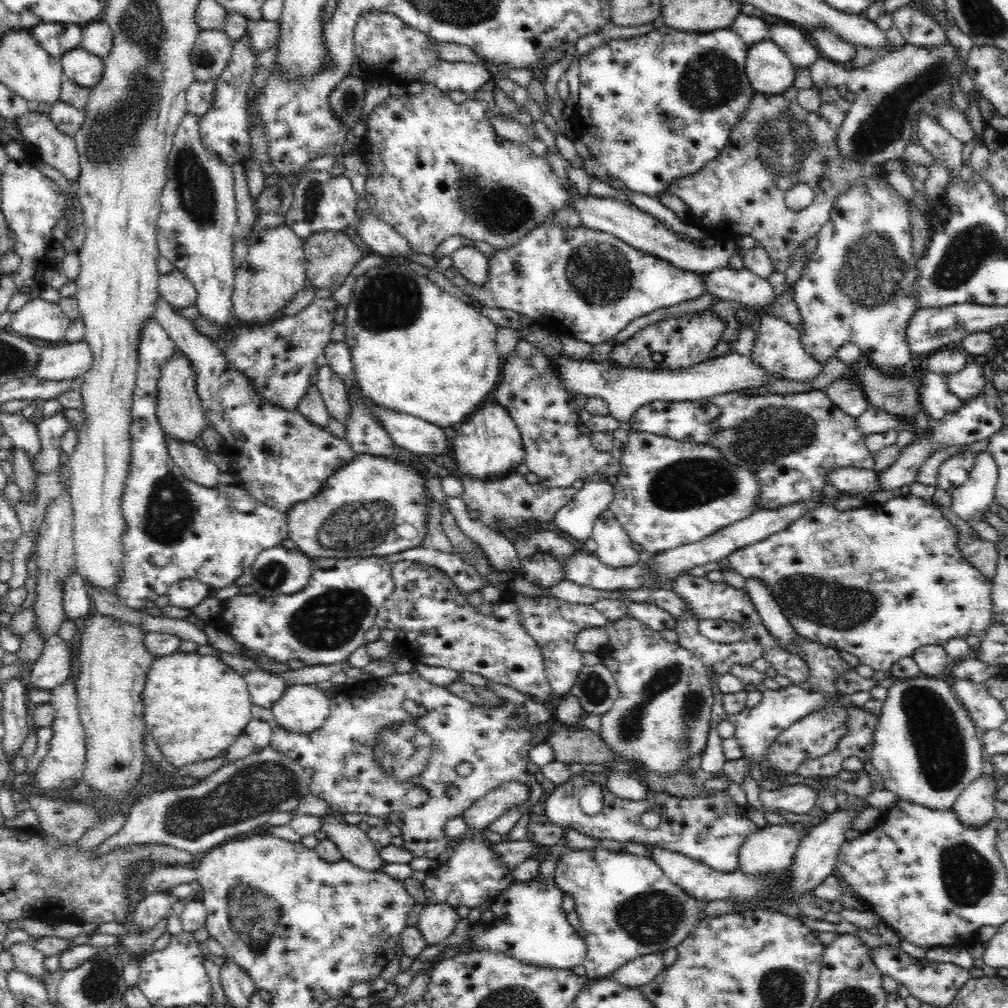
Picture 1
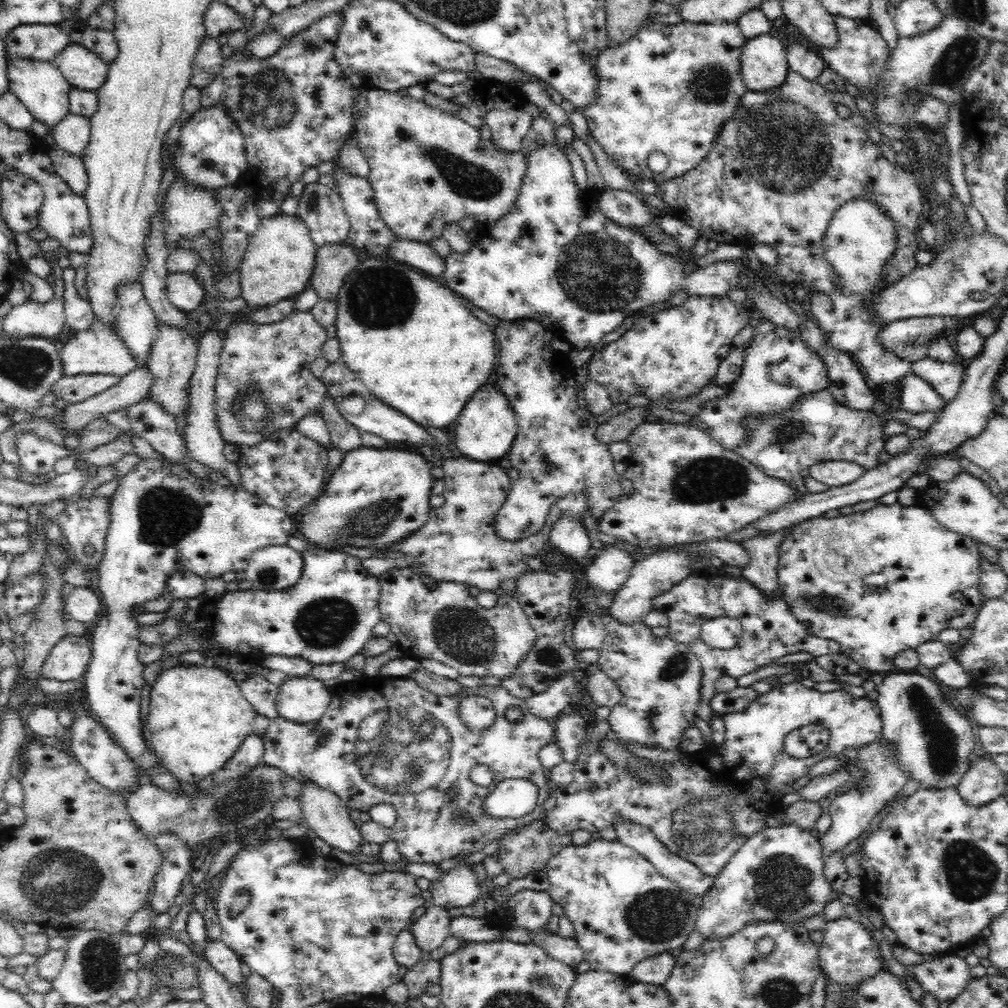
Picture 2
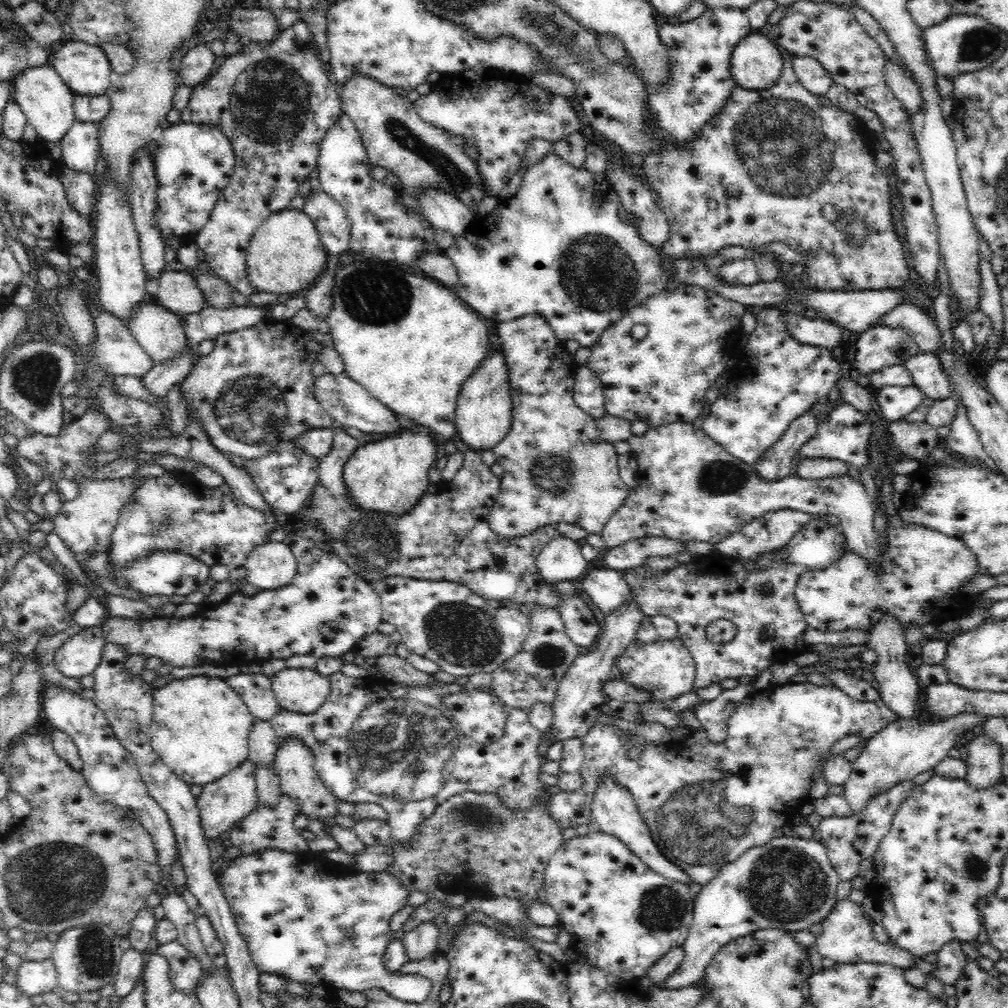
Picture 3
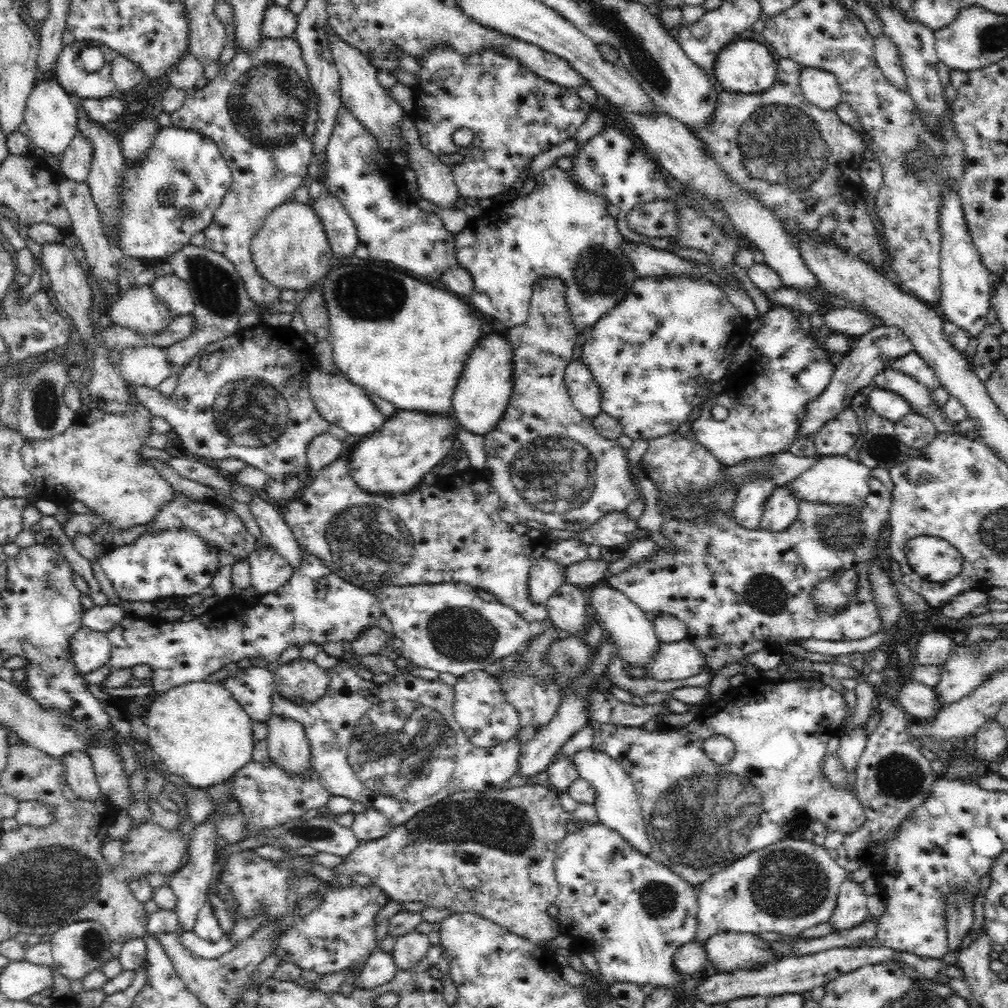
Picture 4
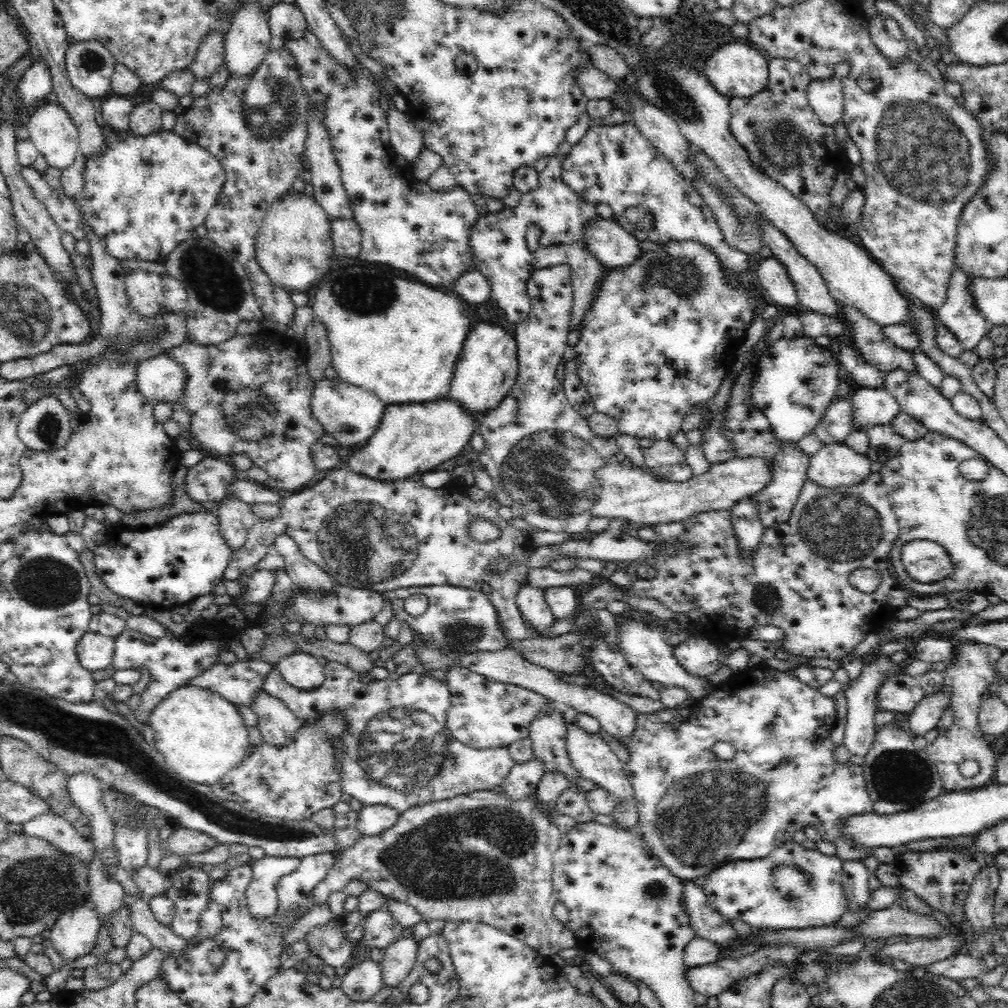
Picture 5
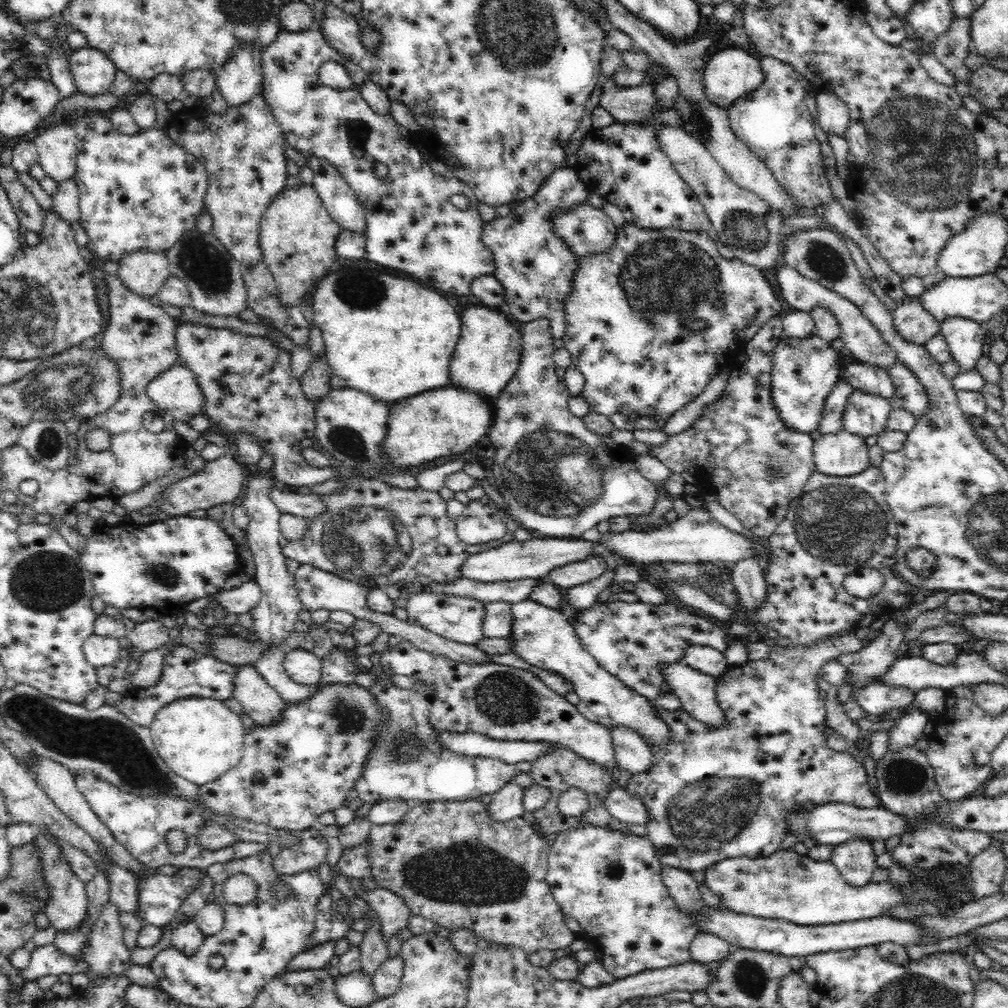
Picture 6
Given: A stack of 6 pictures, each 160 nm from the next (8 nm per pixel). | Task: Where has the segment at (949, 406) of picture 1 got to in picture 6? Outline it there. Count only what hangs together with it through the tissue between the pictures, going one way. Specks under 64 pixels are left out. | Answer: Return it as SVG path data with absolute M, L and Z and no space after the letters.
M853 389L842 412L842 428L860 437L879 434L886 429L886 418L893 405L878 395Z

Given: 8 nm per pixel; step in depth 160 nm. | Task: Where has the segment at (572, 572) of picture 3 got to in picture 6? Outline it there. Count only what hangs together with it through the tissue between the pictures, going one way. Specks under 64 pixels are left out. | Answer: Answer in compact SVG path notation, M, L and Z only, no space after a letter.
M528 598L511 605L512 626L508 641L510 652L520 657L532 667L559 675L572 682L574 693L580 697L577 705L588 721L611 728L628 728L638 734L650 747L672 744L672 731L664 718L660 718L660 710L650 700L624 682L609 674L592 655L584 650L576 636L574 626L556 609L548 608Z

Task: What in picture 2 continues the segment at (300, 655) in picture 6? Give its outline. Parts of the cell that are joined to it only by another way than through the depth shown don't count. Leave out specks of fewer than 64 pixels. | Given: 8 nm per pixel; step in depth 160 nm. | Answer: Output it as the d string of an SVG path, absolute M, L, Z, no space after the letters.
M290 675L281 682L276 698L278 715L300 724L321 721L331 702L331 689L323 680Z

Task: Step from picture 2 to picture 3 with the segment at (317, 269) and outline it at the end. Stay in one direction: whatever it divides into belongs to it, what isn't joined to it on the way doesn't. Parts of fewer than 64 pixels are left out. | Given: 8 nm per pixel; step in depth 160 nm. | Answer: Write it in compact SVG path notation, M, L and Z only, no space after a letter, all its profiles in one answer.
M330 255L328 258L328 266L326 270L317 278L311 287L305 290L302 294L304 297L304 308L321 320L327 322L332 310L332 286L334 274L338 270L338 262L336 256Z

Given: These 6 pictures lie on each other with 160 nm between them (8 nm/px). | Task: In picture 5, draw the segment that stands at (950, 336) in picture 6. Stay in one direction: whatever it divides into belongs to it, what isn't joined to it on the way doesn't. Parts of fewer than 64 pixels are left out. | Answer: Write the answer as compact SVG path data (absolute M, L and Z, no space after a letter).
M955 268L949 282L946 302L933 312L938 317L938 322L952 332L958 344L962 345L962 352L975 350L980 340L990 331L987 321L974 307L972 297L966 291L968 280L970 276Z

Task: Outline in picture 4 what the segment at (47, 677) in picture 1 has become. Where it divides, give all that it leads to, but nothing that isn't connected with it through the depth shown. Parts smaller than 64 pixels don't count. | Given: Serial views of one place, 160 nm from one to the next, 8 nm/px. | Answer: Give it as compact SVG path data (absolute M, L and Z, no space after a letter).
M82 627L71 640L71 655L72 663L76 666L76 673L79 675L86 675L98 668L102 668L109 664L111 655L111 642L107 637L107 633L96 632L89 628Z

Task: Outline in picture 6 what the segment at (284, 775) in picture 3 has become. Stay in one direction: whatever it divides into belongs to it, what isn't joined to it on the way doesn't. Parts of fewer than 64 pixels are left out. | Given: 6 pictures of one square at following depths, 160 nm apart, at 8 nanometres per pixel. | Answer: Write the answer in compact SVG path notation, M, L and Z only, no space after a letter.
M252 664L237 667L233 677L231 698L234 698L241 705L243 712L257 725L274 723L285 708L285 702L280 699L278 692L268 685L268 682L264 680L264 676L260 675L260 672L256 671Z

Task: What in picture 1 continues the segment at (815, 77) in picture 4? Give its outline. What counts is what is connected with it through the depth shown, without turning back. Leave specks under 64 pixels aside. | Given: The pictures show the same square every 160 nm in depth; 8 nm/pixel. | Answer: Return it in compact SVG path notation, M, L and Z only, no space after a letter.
M793 24L773 25L768 38L786 53L794 68L809 68L819 59L818 51L806 38L806 32Z

